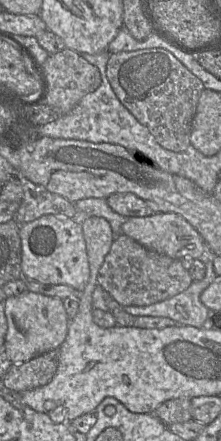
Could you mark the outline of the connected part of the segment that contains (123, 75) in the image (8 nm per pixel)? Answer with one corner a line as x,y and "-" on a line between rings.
162,48
111,54
106,75
122,105
166,150
180,153
190,143
192,121
204,86
178,59

